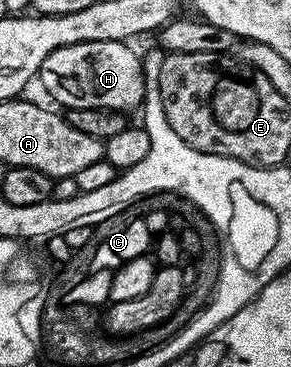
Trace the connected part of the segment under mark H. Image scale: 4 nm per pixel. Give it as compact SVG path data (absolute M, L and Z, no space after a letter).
M121 41L66 45L53 51L49 59L41 63L38 84L43 84L44 91L67 109L93 107L120 111L138 110L148 89L143 82L143 65L131 47L130 44Z

